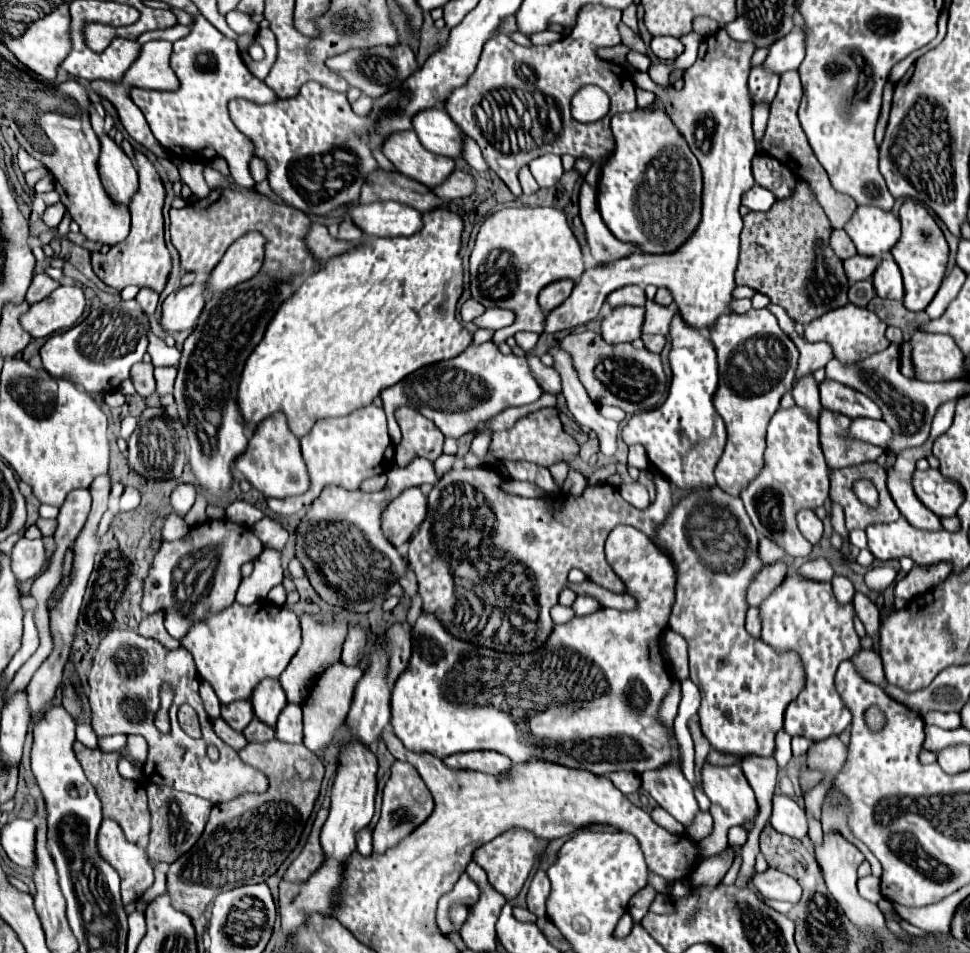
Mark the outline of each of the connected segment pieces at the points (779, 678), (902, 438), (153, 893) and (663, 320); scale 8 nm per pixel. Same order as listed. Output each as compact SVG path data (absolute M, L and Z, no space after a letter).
M720 487L690 491L674 505L664 523L654 529L654 541L676 563L678 583L676 601L670 615L670 629L682 635L688 643L690 679L700 689L700 725L710 745L718 751L744 755L770 757L774 753L776 731L782 729L784 709L796 699L804 679L798 667L798 655L778 655L770 645L754 639L744 629L744 615L748 611L746 589L756 579L764 563L758 557L758 533L742 505L740 497L726 495Z
M892 345L886 351L880 351L880 355L872 355L870 359L864 359L854 367L842 367L838 359L828 361L826 379L838 381L850 389L868 395L870 399L874 399L874 403L880 403L884 413L882 419L890 423L894 431L890 453L898 453L900 449L906 447L920 447L922 443L928 441L932 417L936 413L936 407L928 407L928 383L908 379L898 371L898 363L892 363Z
M154 863L154 885L140 897L140 901L136 901L136 911L144 913L146 907L166 891L166 871L168 871L168 865L166 863Z
M646 301L646 317L642 325L642 333L658 333L658 335L668 335L668 325L674 315L674 305L672 307L658 307L654 301Z

